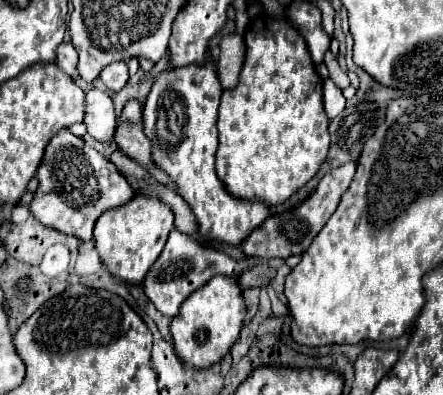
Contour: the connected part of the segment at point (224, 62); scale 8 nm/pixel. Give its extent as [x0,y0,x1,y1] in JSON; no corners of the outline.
[217,35,245,89]

